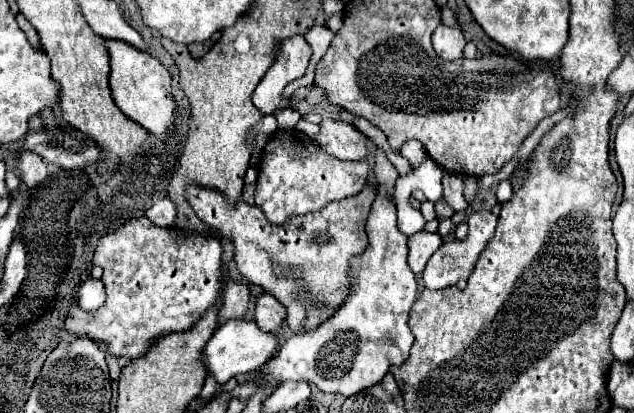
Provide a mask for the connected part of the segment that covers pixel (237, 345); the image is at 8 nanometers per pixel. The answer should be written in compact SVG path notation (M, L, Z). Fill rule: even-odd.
M229 320L223 326L217 328L217 332L211 336L211 340L205 346L203 362L207 364L207 372L215 374L217 382L225 384L231 376L257 372L279 348L279 336L273 332L263 332L255 322L247 320Z

